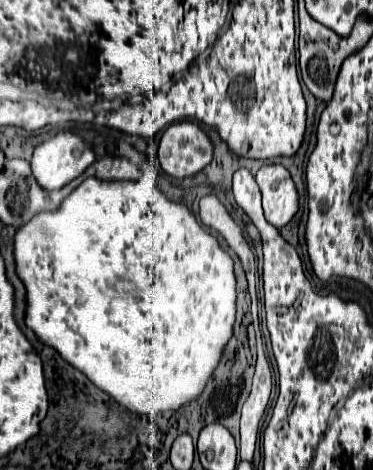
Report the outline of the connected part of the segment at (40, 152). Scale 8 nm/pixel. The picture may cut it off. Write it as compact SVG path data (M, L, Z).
M58 133L34 149L32 175L44 191L56 191L96 161L94 151L74 133Z

